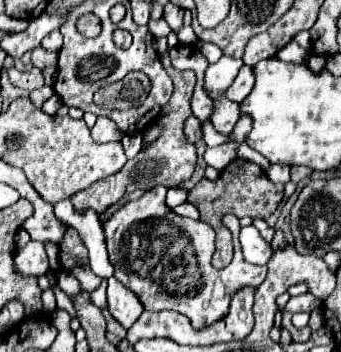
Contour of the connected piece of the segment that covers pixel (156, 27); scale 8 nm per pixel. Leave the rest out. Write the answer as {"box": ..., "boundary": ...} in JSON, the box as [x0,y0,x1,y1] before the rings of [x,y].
{"box":[148,19,172,37],"boundary":[[[163,19],[153,20],[148,23],[148,28],[153,37],[166,37],[172,31],[167,22]]]}

